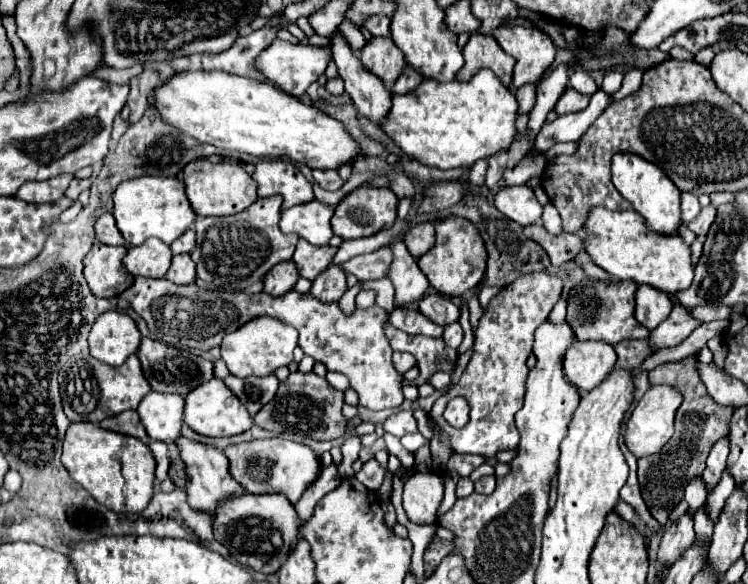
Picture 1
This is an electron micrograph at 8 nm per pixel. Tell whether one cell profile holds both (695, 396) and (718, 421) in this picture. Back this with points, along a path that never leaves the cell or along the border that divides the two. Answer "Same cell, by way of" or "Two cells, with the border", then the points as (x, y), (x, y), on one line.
Same cell, by way of (701, 401), (721, 416)

